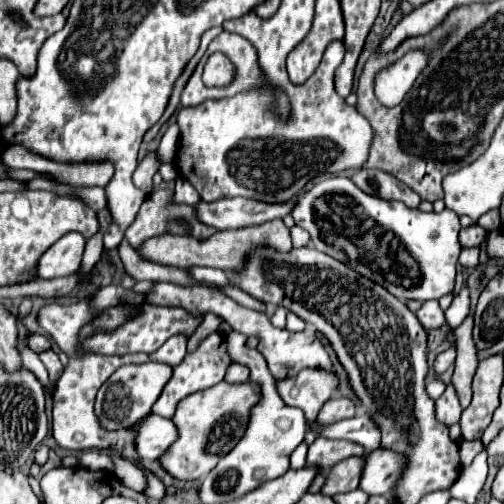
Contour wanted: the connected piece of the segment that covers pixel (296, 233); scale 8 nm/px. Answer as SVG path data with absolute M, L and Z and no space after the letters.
M292 226L290 236L292 236L292 246L294 248L304 248L304 246L310 244L310 234L300 226Z

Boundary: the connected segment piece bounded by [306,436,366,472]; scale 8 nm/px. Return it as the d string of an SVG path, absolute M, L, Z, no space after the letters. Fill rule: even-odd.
M318 436L308 448L306 466L316 466L320 472L326 472L350 456L366 456L366 450L362 446L354 446L354 442L348 440L330 440Z

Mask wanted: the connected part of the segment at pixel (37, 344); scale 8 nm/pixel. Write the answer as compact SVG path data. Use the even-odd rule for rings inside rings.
M30 334L30 350L34 352L44 352L50 348L50 342L46 336L40 336L40 334Z

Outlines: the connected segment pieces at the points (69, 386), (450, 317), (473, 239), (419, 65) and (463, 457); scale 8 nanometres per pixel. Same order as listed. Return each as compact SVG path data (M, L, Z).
M172 336L158 352L154 354L128 354L128 356L98 356L98 354L84 354L82 358L70 358L68 366L64 368L62 376L56 382L54 388L54 414L52 414L52 432L56 442L66 448L66 450L86 450L90 446L96 448L108 448L114 446L118 450L122 450L126 456L136 458L136 448L134 448L134 428L128 430L116 430L116 432L106 432L94 414L94 396L98 392L98 388L102 386L102 382L116 372L120 366L126 364L142 364L142 362L155 361L164 362L164 364L178 364L182 358L186 356L186 336Z
M464 286L452 300L450 308L446 310L446 322L448 326L460 326L464 322L464 318L470 312L470 298L468 298L468 288Z
M478 224L470 226L470 228L462 228L460 230L460 246L462 248L472 248L472 246L480 246L480 242L484 240L486 230Z
M412 50L394 66L382 70L376 76L376 98L384 102L384 106L396 106L412 88L426 62L428 54L424 50Z
M462 440L462 444L460 444L460 462L462 462L462 466L468 466L478 452L482 452L482 442L480 440L476 440L476 442Z

